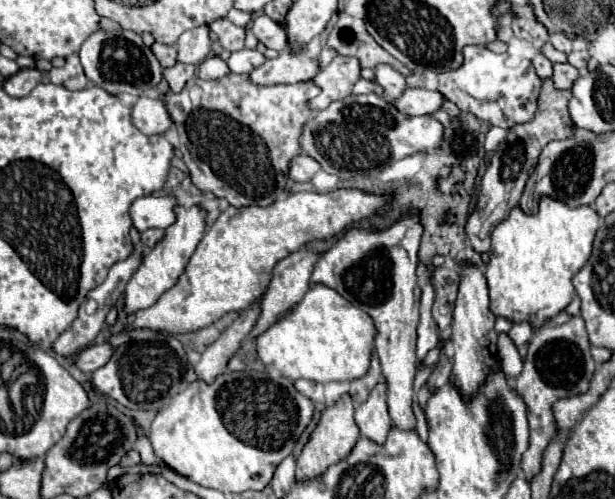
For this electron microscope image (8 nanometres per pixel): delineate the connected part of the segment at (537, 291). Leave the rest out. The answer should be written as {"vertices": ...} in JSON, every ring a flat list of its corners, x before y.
{"vertices":[[541,198,537,214,523,214,521,208,513,208,509,218,495,226,491,234,491,256,487,264,487,286,489,286,489,300,491,312,495,316,503,316,513,324,529,322,533,328,547,324,553,320,565,306,573,300,573,276,585,266,591,254,591,244,599,226,599,216,591,206,569,208,563,202,553,198]]}

